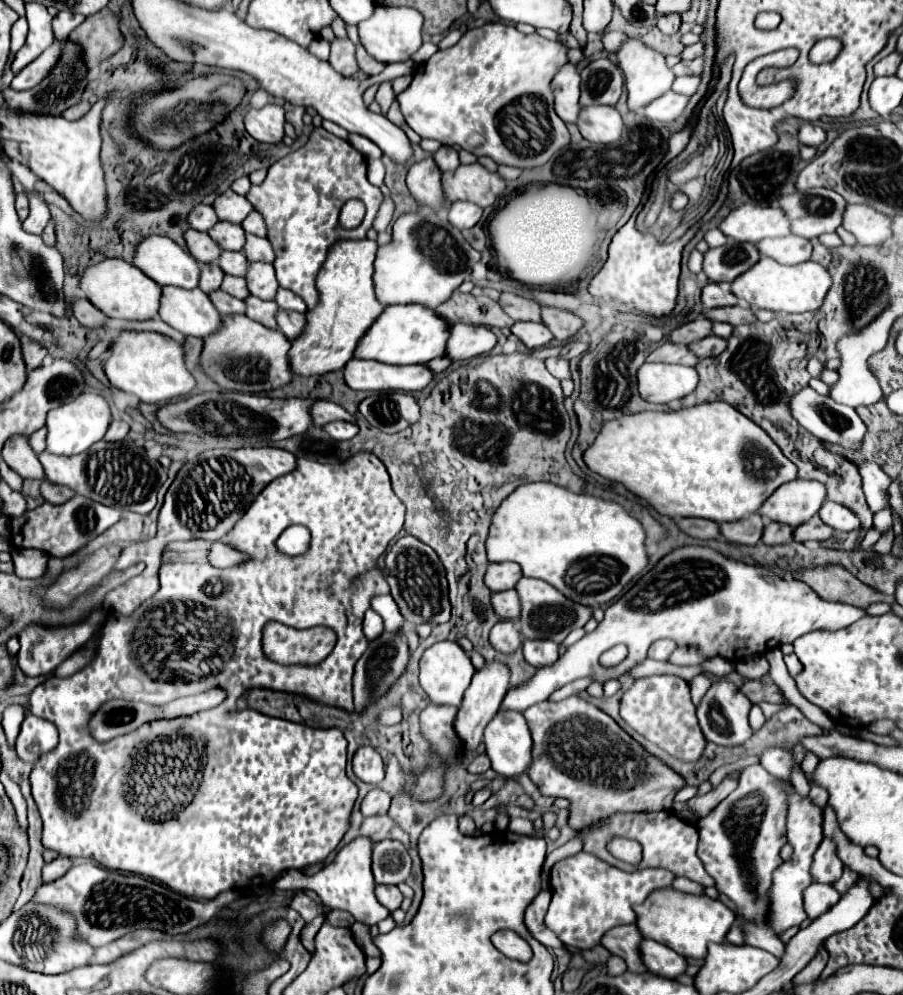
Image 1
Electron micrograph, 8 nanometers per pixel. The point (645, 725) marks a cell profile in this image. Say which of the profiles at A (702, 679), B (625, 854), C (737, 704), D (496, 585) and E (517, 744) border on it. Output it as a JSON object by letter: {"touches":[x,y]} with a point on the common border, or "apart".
{"A":{"touches":[690,696]},"B":"apart","C":{"touches":[700,726]},"D":"apart","E":"apart"}

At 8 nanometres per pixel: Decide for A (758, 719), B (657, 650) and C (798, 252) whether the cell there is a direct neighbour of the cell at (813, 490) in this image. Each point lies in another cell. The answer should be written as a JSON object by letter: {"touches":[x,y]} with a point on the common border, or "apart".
{"A":"apart","B":"apart","C":"apart"}

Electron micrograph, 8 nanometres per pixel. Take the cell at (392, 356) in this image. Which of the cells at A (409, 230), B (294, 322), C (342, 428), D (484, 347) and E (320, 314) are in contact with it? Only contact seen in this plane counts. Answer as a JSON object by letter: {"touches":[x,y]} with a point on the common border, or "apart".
{"A":{"touches":[410,303]},"B":"apart","C":"apart","D":{"touches":[448,339]},"E":{"touches":[366,331]}}

